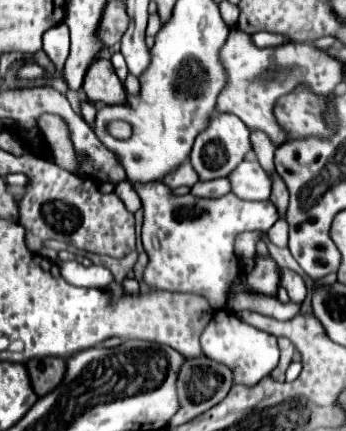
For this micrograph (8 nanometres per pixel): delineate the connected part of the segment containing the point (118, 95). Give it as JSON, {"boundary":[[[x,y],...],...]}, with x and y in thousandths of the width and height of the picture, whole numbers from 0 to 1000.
{"boundary":[[[275,137],[240,188],[240,211],[257,234],[292,244],[338,244],[361,239],[361,206],[344,179],[327,165],[327,151],[315,137]]]}

